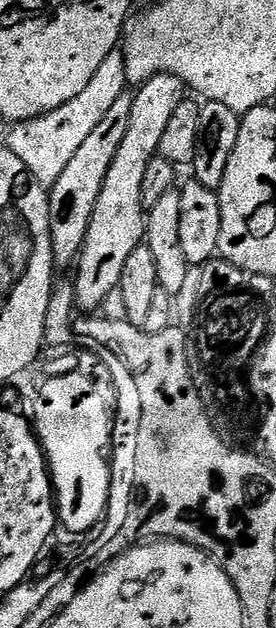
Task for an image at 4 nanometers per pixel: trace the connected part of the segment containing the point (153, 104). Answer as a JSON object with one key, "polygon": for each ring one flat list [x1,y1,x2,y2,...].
{"polygon":[[156,74,150,81,145,82,143,86,135,91,136,99,134,100,134,108,130,110,130,128,126,128,126,137,122,139,122,148,118,148,118,152,114,155,114,164,110,164,110,172,106,172,106,184,102,184,102,192,98,192,98,204,94,208,94,216,90,220,90,228,86,232,86,241,84,241,84,251,80,254,78,269,75,271,74,285,76,287,76,306,84,312,96,312,100,305,107,300,108,297,117,293,120,281,122,280,122,268,126,264,126,260,130,256,130,252,134,252,134,248,138,248,146,238,146,211,142,204,142,179,146,177,146,167,150,165,150,160,157,157,160,141,162,140,162,132,166,132,166,124,170,124,170,116,174,116,174,110,178,108,180,102,185,101,186,87,180,78,174,77,172,74]]}

